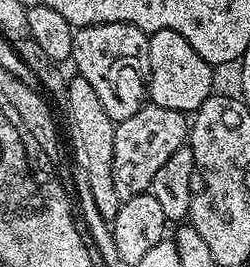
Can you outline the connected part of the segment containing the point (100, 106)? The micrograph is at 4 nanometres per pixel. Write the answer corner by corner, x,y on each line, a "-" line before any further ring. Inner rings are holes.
74,76
67,81
64,105
67,122
66,126
64,124
64,132
70,136
70,150
74,153
76,170
87,177
97,211
107,223
113,223
119,204
113,180
113,138
116,123
108,116
108,112
104,112
104,103
100,101
100,96
96,96
92,84
88,84
88,80
83,78

